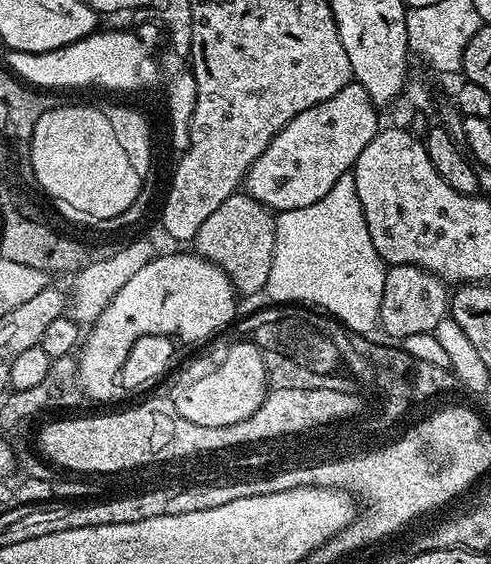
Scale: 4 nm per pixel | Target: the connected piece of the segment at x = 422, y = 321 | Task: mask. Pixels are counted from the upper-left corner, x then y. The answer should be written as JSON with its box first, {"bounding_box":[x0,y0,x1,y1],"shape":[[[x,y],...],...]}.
{"bounding_box":[379,265,450,339],"shape":[[[394,265],[385,272],[382,287],[382,307],[380,308],[379,328],[384,329],[385,338],[402,339],[406,335],[422,335],[435,333],[438,323],[445,320],[450,309],[450,289],[445,282],[437,279],[433,273],[420,269],[416,265]]]}

